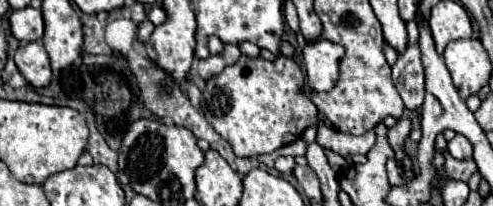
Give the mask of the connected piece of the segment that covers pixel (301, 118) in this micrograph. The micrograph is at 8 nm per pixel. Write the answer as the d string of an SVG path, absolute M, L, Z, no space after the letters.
M242 56L234 66L228 66L220 76L206 82L202 112L214 130L230 142L236 156L252 158L270 154L292 144L310 124L316 124L318 110L306 98L302 86L304 72L294 60L278 56L274 62L268 62L264 58L250 60Z

